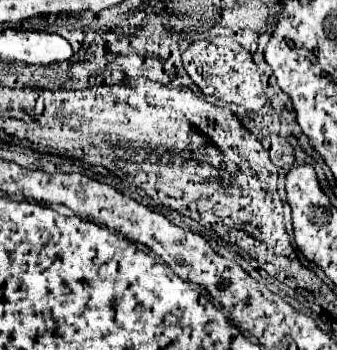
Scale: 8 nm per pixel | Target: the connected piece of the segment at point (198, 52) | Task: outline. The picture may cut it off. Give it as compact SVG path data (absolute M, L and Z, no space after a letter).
M210 37L204 41L196 41L182 53L182 59L188 77L194 81L194 85L200 87L204 95L216 97L224 103L240 105L248 111L258 111L264 107L266 95L262 91L256 63L252 61L252 55L232 37Z

